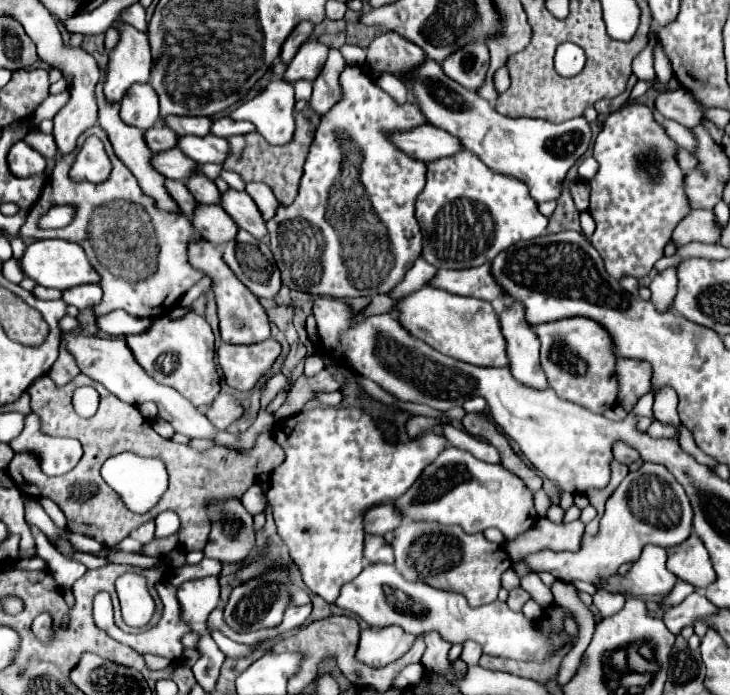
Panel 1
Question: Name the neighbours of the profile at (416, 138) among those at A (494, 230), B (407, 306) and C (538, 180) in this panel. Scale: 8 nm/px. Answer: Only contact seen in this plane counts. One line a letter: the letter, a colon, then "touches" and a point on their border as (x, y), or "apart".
A: touches (444, 157)
B: apart
C: touches (450, 133)

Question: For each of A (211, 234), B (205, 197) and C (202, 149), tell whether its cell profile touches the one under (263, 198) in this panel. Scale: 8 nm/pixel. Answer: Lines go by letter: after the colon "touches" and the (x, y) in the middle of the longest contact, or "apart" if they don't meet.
A: apart
B: apart
C: apart

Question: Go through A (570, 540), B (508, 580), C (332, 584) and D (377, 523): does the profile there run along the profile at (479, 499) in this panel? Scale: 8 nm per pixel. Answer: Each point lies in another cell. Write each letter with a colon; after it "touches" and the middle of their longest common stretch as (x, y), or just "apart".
A: touches (524, 531)
B: apart
C: touches (421, 473)
D: touches (399, 511)

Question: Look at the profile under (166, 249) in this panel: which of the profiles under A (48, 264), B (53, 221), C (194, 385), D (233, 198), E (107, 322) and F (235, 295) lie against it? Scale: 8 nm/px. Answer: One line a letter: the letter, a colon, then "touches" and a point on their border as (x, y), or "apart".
A: touches (83, 249)
B: touches (48, 211)
C: touches (159, 317)
D: apart
E: touches (127, 313)
F: touches (189, 262)

